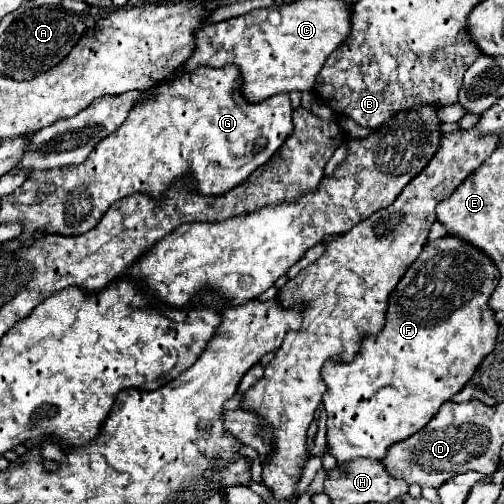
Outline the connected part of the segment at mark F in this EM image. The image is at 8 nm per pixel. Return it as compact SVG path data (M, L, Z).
M442 237L438 241L428 241L424 245L424 251L420 253L420 257L408 267L406 275L400 279L400 283L396 285L396 289L392 291L390 299L388 299L388 311L386 311L386 325L384 329L376 335L376 337L368 337L364 343L362 343L362 349L360 353L356 355L354 361L342 363L340 359L330 359L327 361L321 370L322 379L326 379L326 385L328 385L328 391L326 391L326 397L324 397L324 409L328 413L328 433L326 433L326 439L328 439L328 453L334 455L338 459L338 467L344 467L348 461L352 459L358 459L358 457L368 457L368 459L384 459L388 449L398 443L398 441L404 441L408 439L410 435L414 435L416 431L420 431L440 409L442 403L450 401L452 395L456 395L468 381L470 377L474 375L474 371L478 369L478 365L482 363L482 359L494 349L494 343L496 343L496 335L498 335L498 323L494 319L494 313L488 309L488 297L490 293L494 291L498 283L498 271L496 267L492 265L492 261L476 247L468 245L466 241L458 239L458 237Z

